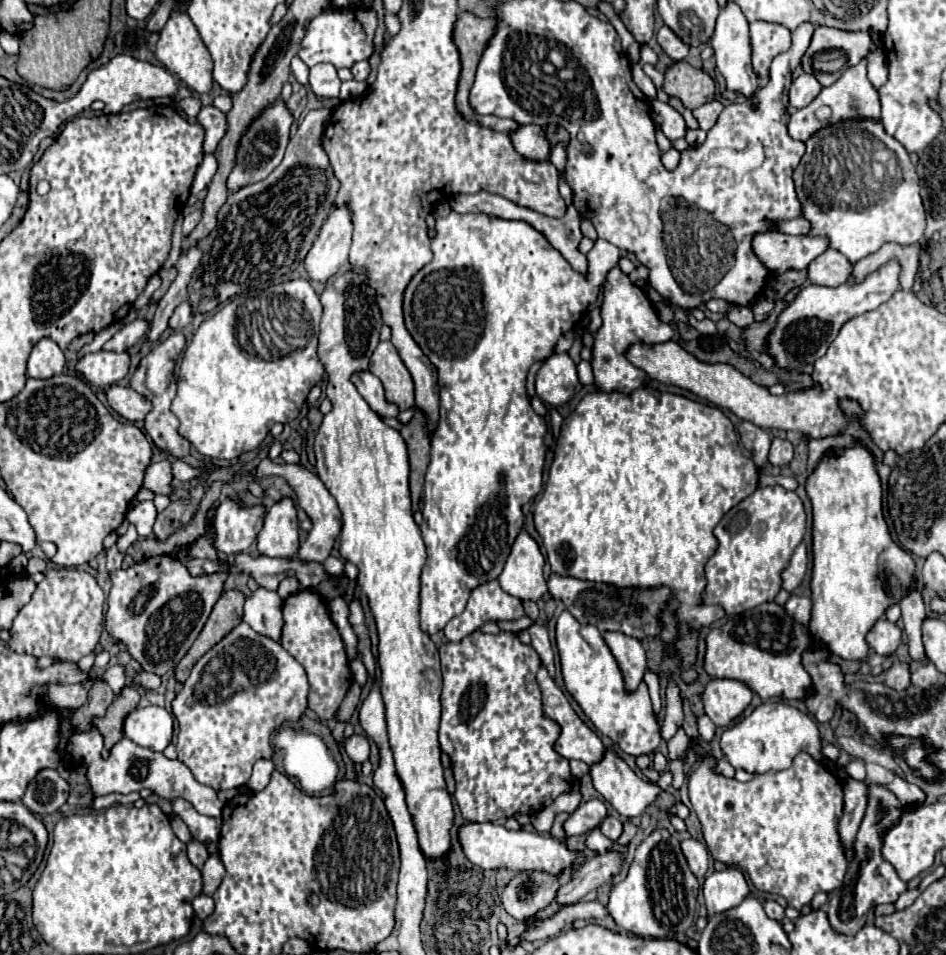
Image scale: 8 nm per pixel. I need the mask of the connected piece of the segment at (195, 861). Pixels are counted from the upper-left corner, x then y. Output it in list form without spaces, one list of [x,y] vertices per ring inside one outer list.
[[[192,841],[192,843],[188,843],[188,859],[190,859],[190,863],[194,865],[194,867],[198,867],[198,869],[202,869],[204,867],[204,861],[208,859],[208,851],[206,851],[206,847],[204,847],[204,843],[200,843],[200,841]]]

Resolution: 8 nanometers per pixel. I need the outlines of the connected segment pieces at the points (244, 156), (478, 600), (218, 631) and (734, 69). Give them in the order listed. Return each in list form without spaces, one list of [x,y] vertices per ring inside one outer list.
[[[276,101],[270,109],[266,109],[266,113],[260,113],[260,117],[252,121],[250,129],[244,133],[244,137],[240,141],[236,167],[232,169],[232,173],[228,177],[228,189],[230,191],[240,189],[242,185],[248,185],[248,183],[262,181],[276,169],[276,165],[284,157],[284,149],[288,145],[288,135],[290,135],[292,121],[294,119],[292,119],[288,107],[282,101]]]
[[[488,581],[478,585],[468,599],[466,609],[448,621],[444,627],[448,641],[462,641],[466,635],[470,635],[474,629],[478,629],[484,621],[492,619],[506,619],[514,621],[524,615],[522,601],[516,597],[510,597],[498,581]]]
[[[228,589],[222,593],[222,597],[216,601],[202,633],[190,647],[190,651],[184,655],[184,659],[176,667],[176,681],[184,683],[186,677],[190,675],[192,665],[208,651],[212,649],[218,641],[222,641],[224,635],[228,635],[240,621],[244,613],[244,593],[238,589]]]
[[[728,1],[718,15],[718,23],[716,23],[716,31],[712,35],[712,49],[714,49],[714,59],[716,59],[716,67],[718,71],[724,75],[728,89],[732,91],[740,91],[746,97],[752,97],[754,89],[756,89],[756,75],[752,71],[752,63],[750,63],[750,37],[748,37],[748,21],[742,13],[742,9]]]

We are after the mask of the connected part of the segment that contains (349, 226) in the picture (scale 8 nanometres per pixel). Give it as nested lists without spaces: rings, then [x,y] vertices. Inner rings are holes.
[[[340,205],[334,211],[330,211],[318,239],[314,241],[304,261],[312,279],[326,281],[334,273],[338,273],[340,265],[348,259],[352,231],[354,223],[348,205]]]

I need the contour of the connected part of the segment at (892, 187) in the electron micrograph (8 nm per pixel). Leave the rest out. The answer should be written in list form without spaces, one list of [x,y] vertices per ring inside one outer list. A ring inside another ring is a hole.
[[[840,121],[838,125],[814,133],[814,137],[806,141],[806,153],[794,171],[794,183],[804,207],[804,217],[812,223],[810,235],[828,237],[830,247],[844,253],[850,263],[874,253],[886,241],[908,245],[920,241],[924,233],[926,215],[916,169],[910,163],[906,149],[886,135],[884,127],[876,121]]]

